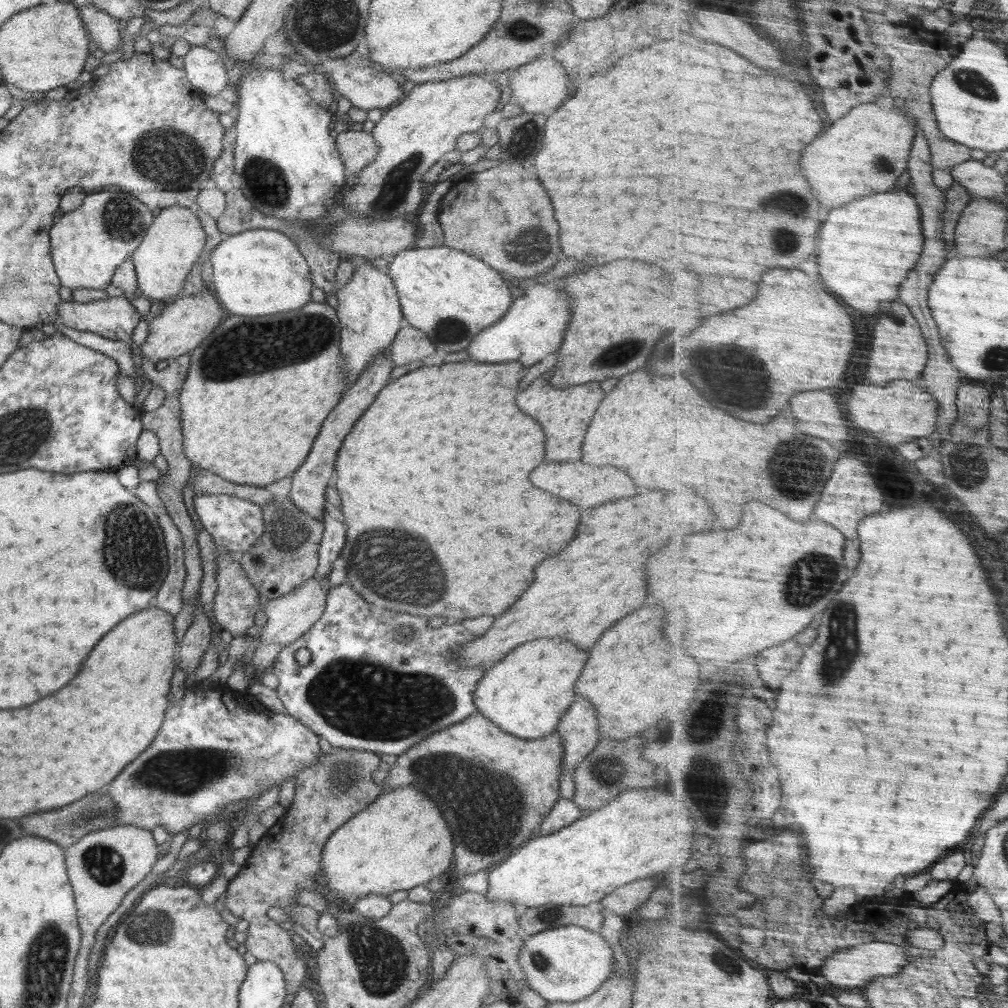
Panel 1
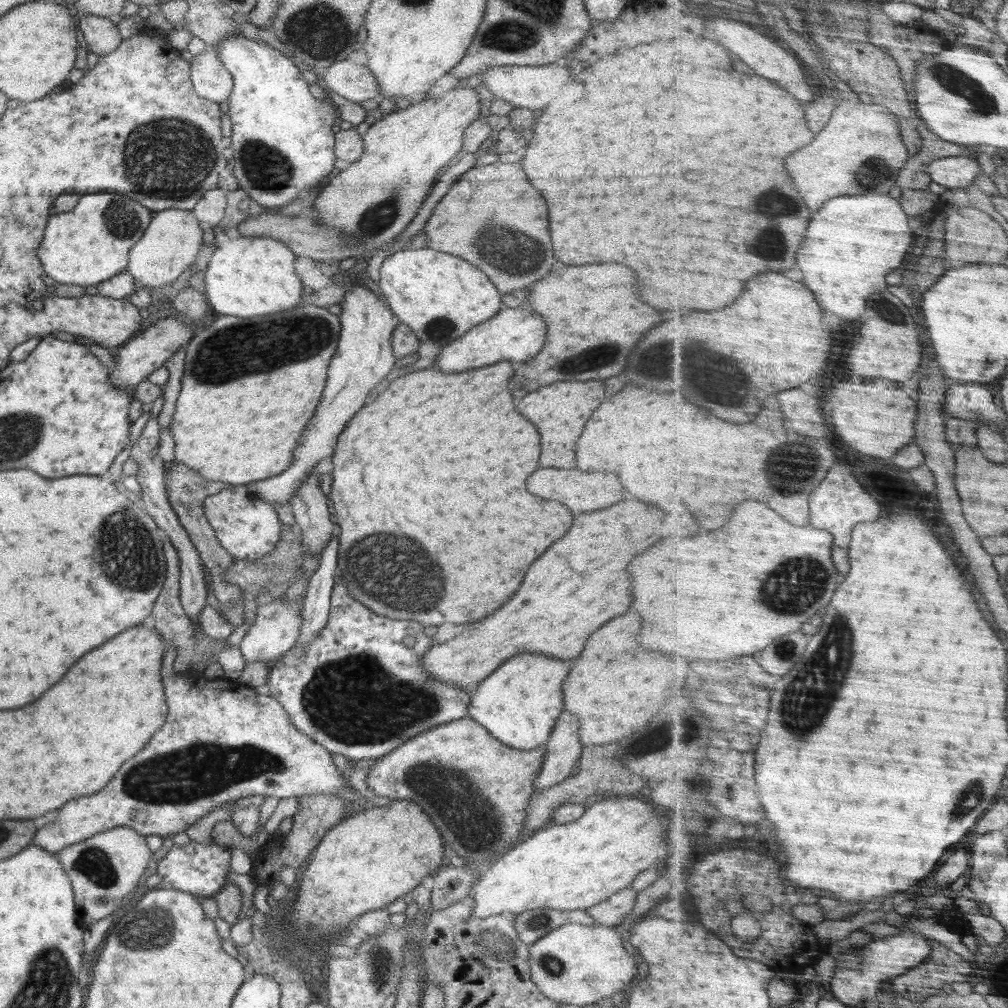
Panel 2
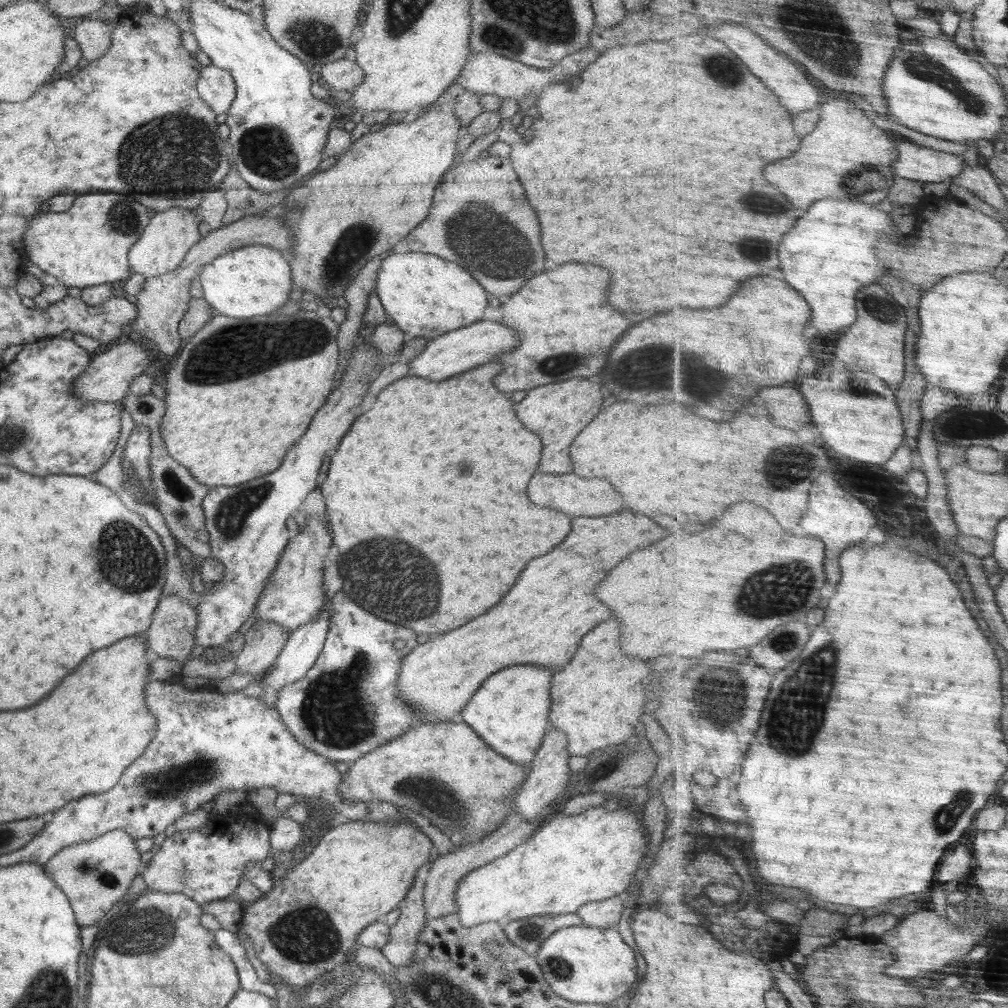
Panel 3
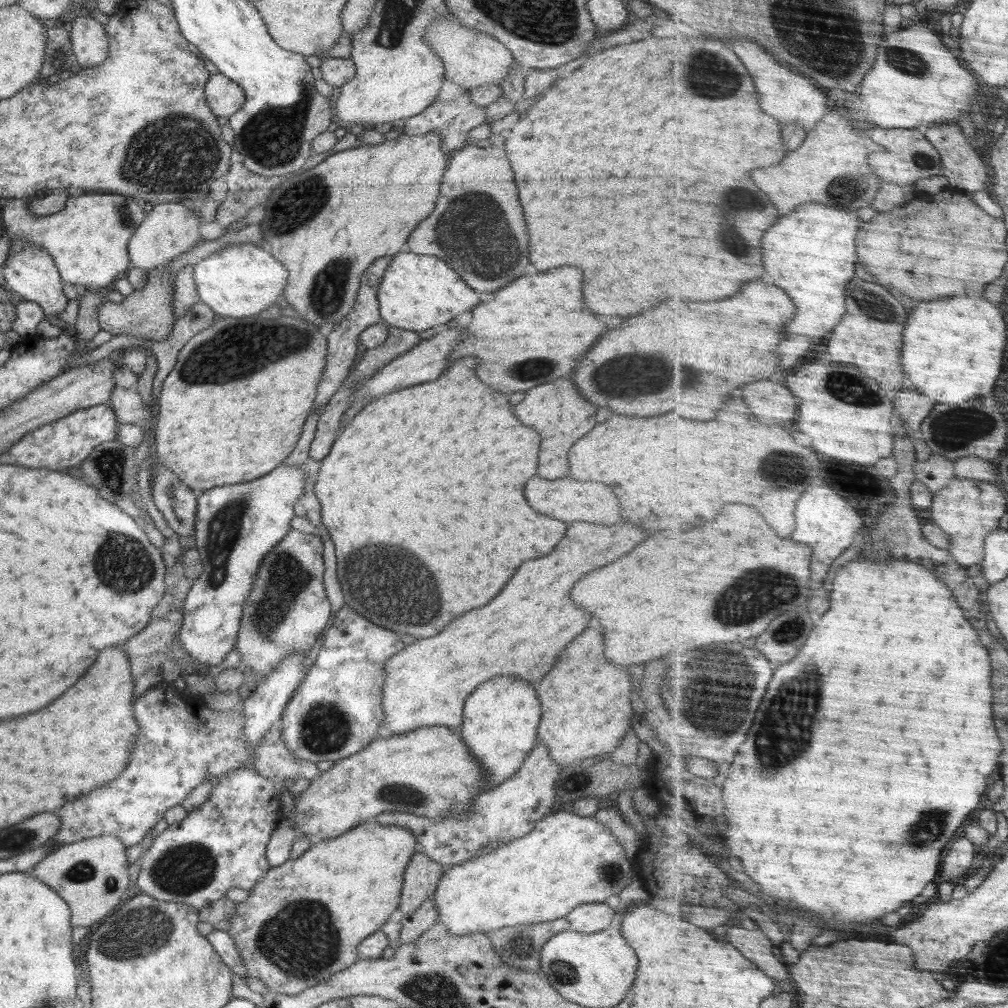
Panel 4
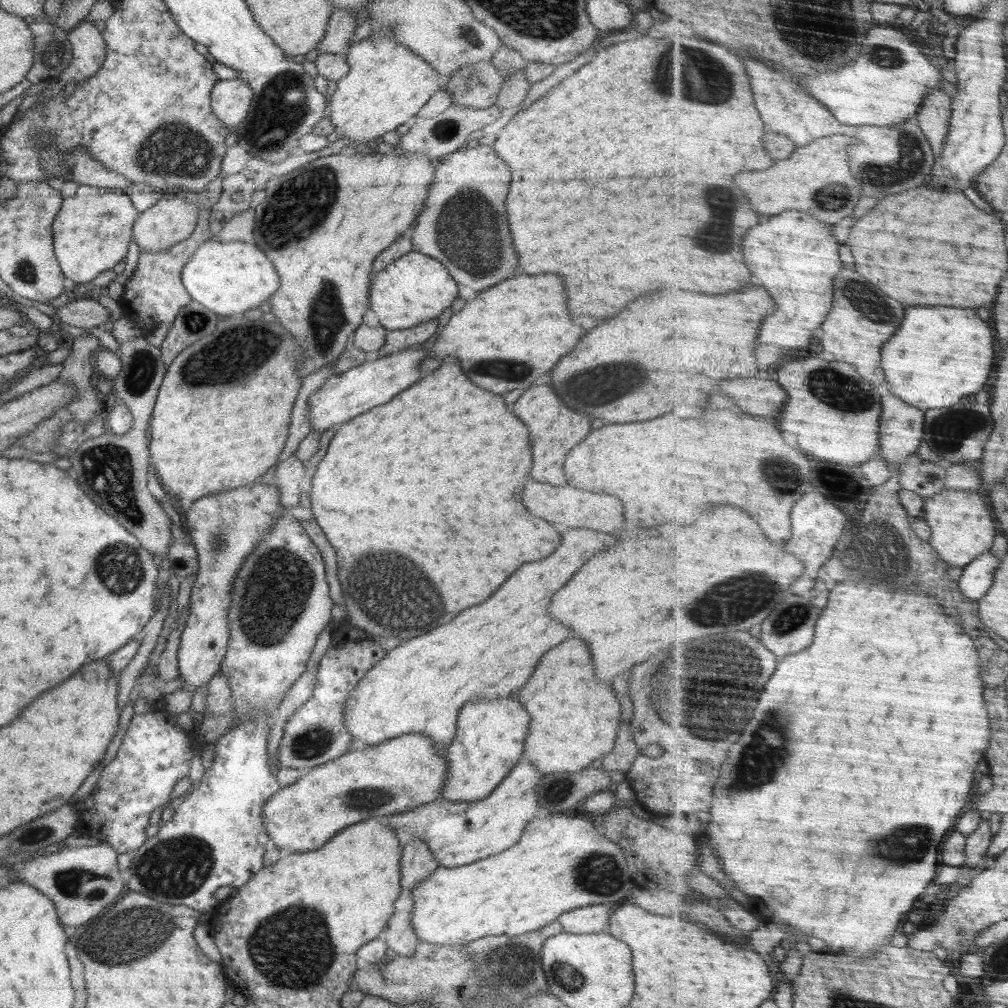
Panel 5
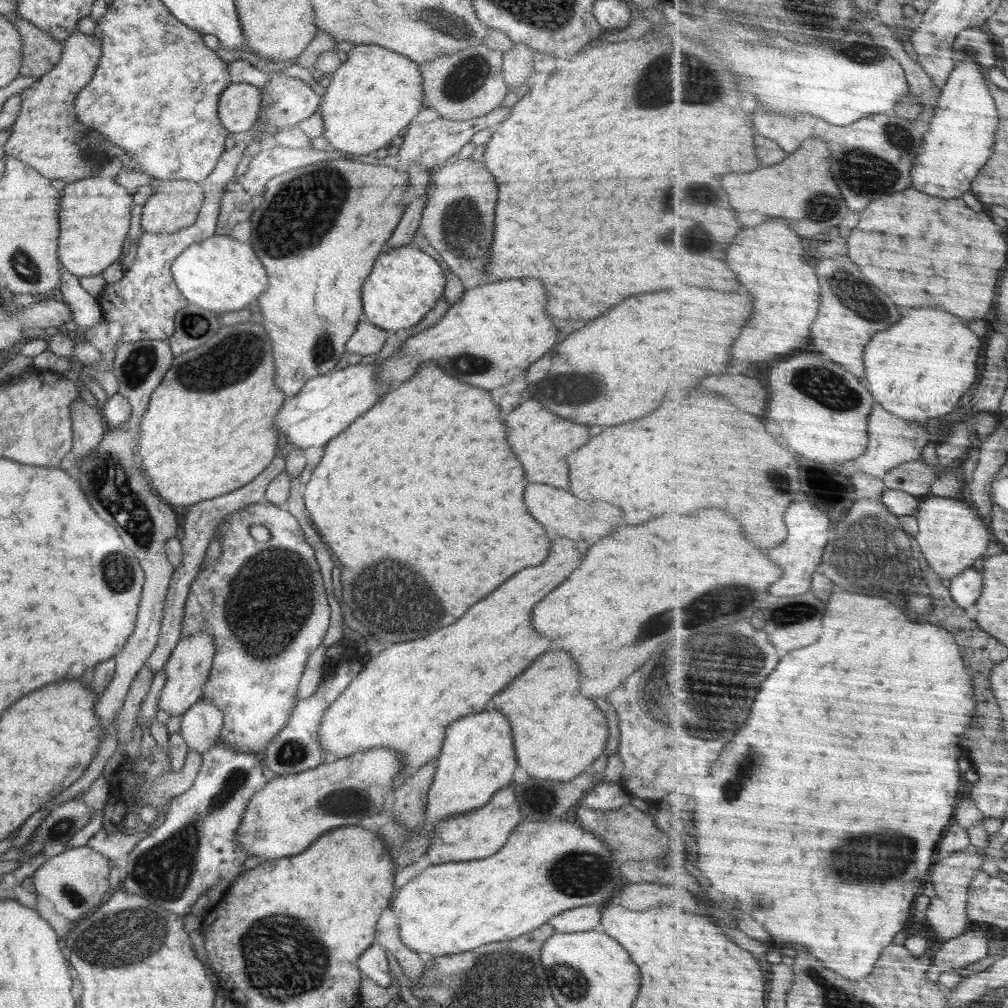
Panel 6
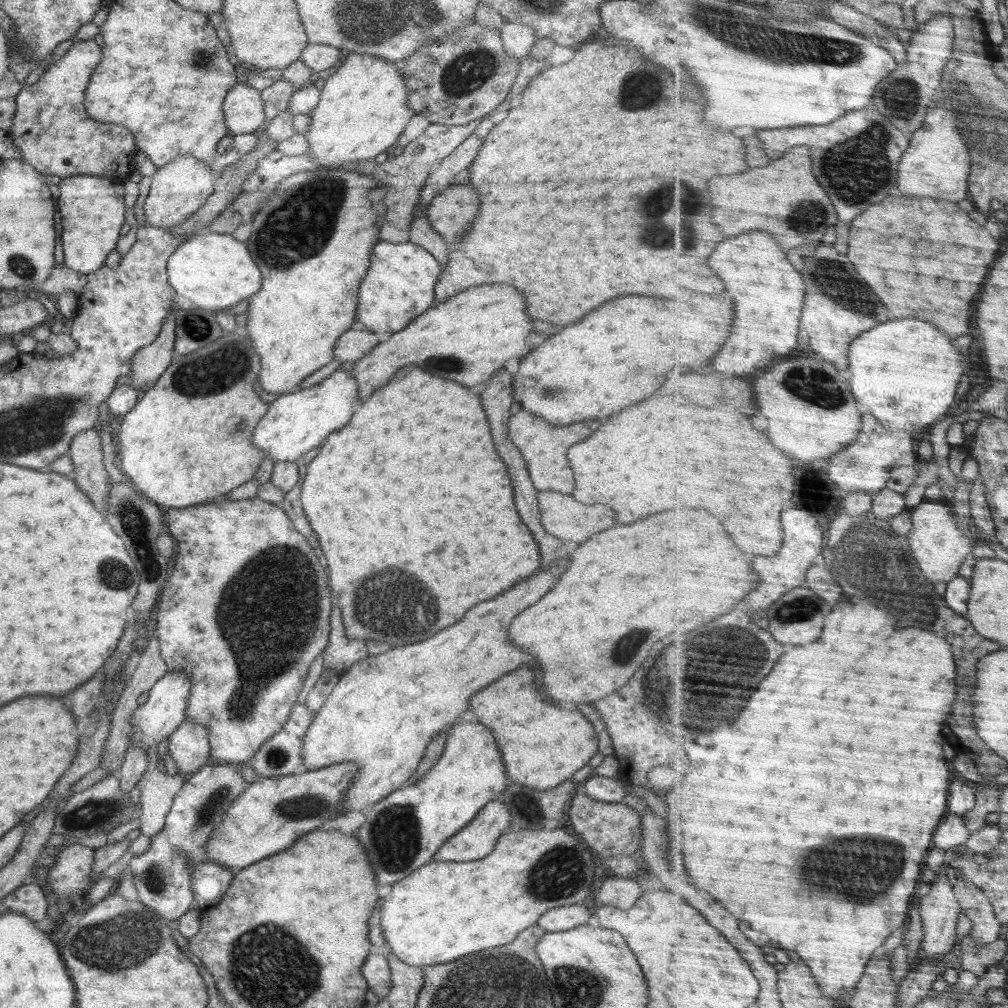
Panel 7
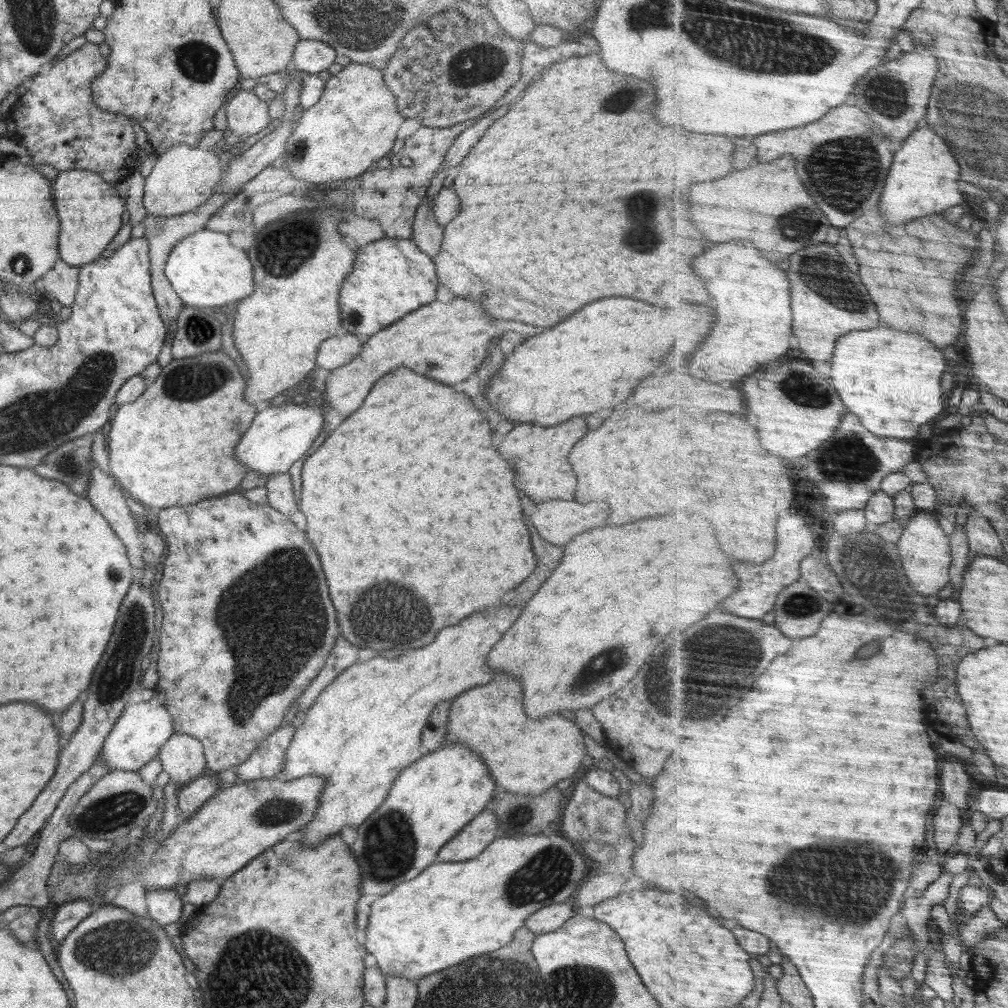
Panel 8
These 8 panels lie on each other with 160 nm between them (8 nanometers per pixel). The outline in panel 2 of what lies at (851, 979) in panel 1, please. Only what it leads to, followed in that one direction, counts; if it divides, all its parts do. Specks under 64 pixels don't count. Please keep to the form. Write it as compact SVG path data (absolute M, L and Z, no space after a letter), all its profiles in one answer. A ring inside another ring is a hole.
M911 930L902 931L901 934L876 939L861 947L861 962L863 965L857 969L836 968L832 979L832 990L835 998L845 1005L864 1006L868 1001L876 1001L876 994L881 988L881 983L893 978L901 977L914 967L925 964L933 954L933 943L922 934Z

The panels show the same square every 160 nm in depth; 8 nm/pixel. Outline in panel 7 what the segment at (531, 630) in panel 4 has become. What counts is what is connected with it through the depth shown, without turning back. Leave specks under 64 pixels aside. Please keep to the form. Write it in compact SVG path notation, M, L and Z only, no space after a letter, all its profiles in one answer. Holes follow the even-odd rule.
M558 560L556 578L552 566L528 580L518 582L510 590L504 590L502 594L498 594L498 598L476 604L460 622L456 622L456 626L448 626L440 634L428 638L424 642L424 648L422 642L418 642L382 652L378 656L368 656L353 664L340 676L304 735L302 756L304 770L308 771L345 762L354 763L358 767L359 771L343 798L342 815L351 810L364 810L366 805L372 806L404 786L415 774L431 740L446 728L446 724L456 722L456 718L468 710L468 702L476 692L508 674L508 670L538 664L532 654L516 648L510 642L508 626L512 624L516 614L538 602L554 586L554 582L564 574L566 562L568 560Z

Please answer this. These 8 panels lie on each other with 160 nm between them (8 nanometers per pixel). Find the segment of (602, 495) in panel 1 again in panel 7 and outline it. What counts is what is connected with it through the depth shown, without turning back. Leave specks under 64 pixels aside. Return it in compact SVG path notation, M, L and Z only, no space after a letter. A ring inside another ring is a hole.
M538 492L538 506L540 506L540 514L542 514L542 526L548 534L560 538L560 540L572 540L576 544L586 542L590 536L594 536L600 530L612 528L616 524L614 520L614 510L602 504L594 504L594 506L586 506L570 494L558 494L558 492Z

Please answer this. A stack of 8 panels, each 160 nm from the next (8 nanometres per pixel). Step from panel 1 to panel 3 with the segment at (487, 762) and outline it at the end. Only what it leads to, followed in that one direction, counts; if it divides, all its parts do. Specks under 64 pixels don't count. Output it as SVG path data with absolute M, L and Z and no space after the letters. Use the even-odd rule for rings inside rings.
M429 722L429 723L417 723L407 730L402 735L393 738L382 746L377 746L374 750L371 750L368 754L362 755L358 760L350 762L349 772L342 775L342 783L338 787L339 793L346 801L356 801L357 803L366 803L370 801L387 802L398 806L405 806L426 816L430 822L450 838L456 847L468 846L473 842L482 840L487 834L494 832L494 829L498 828L506 817L511 814L511 796L518 791L518 787L524 783L528 767L520 766L508 758L504 758L501 754L498 754L494 749L486 744L479 736L470 728L470 725L466 723L454 723L454 722Z

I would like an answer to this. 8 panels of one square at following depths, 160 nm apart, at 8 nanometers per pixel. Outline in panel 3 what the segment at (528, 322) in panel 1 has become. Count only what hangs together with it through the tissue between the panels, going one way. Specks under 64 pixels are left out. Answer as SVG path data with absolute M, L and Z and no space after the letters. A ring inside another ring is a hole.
M475 322L474 324L451 330L438 338L430 339L420 355L417 355L411 361L406 361L410 365L408 374L426 378L426 380L444 380L444 378L450 378L454 374L460 374L460 372L466 372L474 367L486 364L490 360L498 360L496 358L498 354L514 350L516 344L518 344L518 336L508 326L500 324L500 322Z

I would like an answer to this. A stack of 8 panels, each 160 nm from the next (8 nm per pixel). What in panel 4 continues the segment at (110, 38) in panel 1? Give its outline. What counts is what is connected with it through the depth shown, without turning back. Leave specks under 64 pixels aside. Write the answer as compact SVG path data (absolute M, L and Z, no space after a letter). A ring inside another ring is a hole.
M94 16L76 17L72 22L69 32L71 50L77 58L77 62L83 69L98 66L106 60L109 55L109 42L104 30L104 25L94 19Z

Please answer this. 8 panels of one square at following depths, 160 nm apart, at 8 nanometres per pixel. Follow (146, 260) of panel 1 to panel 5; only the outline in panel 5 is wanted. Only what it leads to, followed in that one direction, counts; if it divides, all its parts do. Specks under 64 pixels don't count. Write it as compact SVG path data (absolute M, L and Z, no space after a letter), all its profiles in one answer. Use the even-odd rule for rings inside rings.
M176 191L164 192L162 199L154 203L154 206L139 213L132 228L132 239L135 240L141 252L149 250L158 252L166 250L183 240L186 240L196 229L201 205L187 202Z

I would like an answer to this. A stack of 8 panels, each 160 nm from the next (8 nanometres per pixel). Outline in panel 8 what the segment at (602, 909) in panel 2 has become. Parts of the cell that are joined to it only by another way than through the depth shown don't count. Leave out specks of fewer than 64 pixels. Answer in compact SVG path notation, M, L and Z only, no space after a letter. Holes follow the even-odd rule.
M572 902L556 903L538 909L526 921L525 927L535 935L551 933L558 930L572 914L576 912ZM572 906L572 908L570 908Z

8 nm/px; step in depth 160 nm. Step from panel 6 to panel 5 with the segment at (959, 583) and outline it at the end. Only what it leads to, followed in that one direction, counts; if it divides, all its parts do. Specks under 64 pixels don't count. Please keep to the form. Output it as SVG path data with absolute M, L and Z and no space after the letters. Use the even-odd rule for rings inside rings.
M988 551L965 567L959 581L965 596L969 596L974 600L982 600L994 586L996 573L1004 557L1000 558Z

